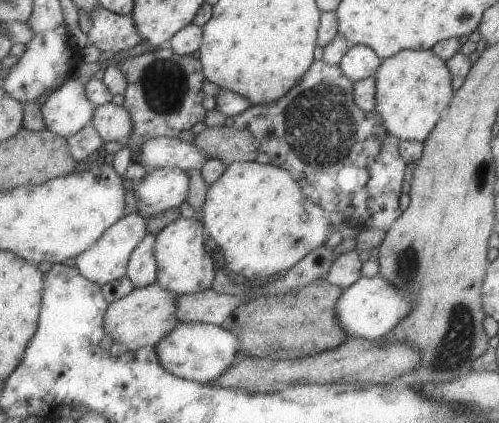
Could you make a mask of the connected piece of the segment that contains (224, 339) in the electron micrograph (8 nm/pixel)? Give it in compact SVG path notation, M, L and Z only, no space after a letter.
M179 322L155 345L161 367L171 375L200 384L208 384L225 371L238 356L240 347L236 335L215 324Z

